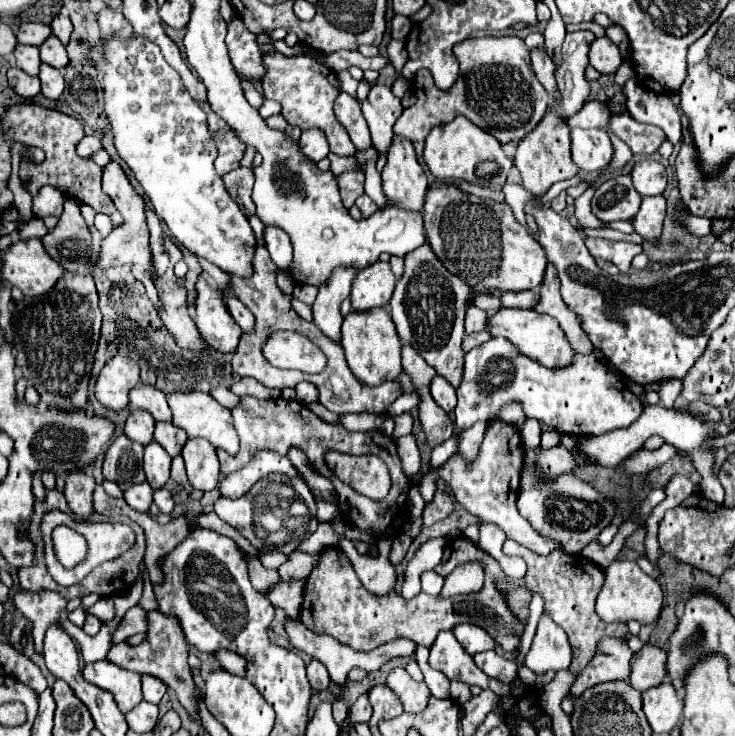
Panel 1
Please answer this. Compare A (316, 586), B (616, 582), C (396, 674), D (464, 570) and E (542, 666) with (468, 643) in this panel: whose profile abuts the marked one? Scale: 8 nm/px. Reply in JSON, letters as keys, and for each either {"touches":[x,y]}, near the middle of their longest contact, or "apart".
{"A":{"touches":[480,629]},"B":"apart","C":"apart","D":"apart","E":"apart"}

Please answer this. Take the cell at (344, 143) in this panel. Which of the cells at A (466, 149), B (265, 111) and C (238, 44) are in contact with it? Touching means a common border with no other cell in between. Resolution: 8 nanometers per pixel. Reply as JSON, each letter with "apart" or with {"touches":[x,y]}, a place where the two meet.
{"A":"apart","B":{"touches":[277,102]},"C":{"touches":[263,66]}}

